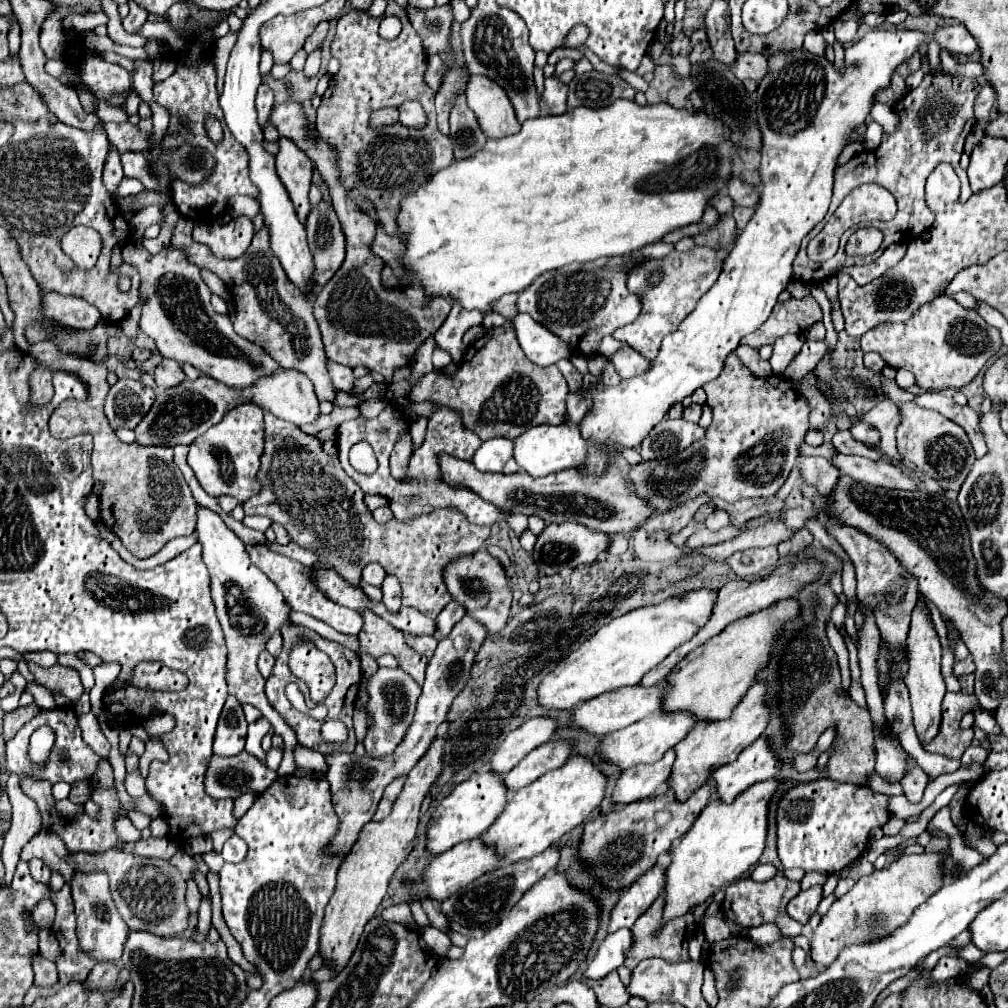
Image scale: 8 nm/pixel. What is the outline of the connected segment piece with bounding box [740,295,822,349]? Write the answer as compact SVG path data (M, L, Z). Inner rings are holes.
M812 295L804 299L790 299L786 303L778 303L766 323L758 331L746 335L740 343L758 349L762 345L772 345L786 333L804 333L818 321L822 321L822 309Z

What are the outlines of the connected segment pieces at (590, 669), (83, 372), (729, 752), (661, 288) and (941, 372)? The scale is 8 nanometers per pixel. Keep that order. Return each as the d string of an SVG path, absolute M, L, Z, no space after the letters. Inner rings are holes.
M692 591L684 597L672 597L660 605L634 609L608 625L600 627L576 651L550 671L538 687L538 705L544 709L574 709L582 701L590 701L602 693L636 685L646 671L656 667L678 645L696 635L708 621L718 591Z
M52 341L36 343L26 353L32 355L32 359L38 363L36 369L32 371L32 377L29 378L34 403L44 405L52 399L52 375L56 371L72 373L80 377L84 385L88 385L86 401L70 401L68 407L58 407L54 411L50 419L50 431L54 437L60 439L74 437L78 433L90 433L94 437L94 451L92 451L94 481L104 483L104 491L100 495L100 517L108 527L112 527L112 531L120 537L124 547L132 555L144 559L154 555L170 539L180 535L192 535L196 527L198 503L194 503L188 483L184 481L180 469L172 461L172 447L154 447L154 445L142 447L138 443L124 445L116 439L114 429L108 425L108 419L102 411L104 397L110 385L118 381L118 377L114 373L108 373L104 363L96 363L76 353L64 353Z
M766 683L752 685L752 689L748 689L748 695L744 695L740 699L740 705L736 705L736 711L732 711L732 715L728 719L714 721L708 725L696 725L688 733L688 737L684 737L684 741L680 741L674 747L676 763L674 763L672 775L666 785L668 785L668 789L674 791L674 797L678 801L686 801L696 789L700 789L704 785L704 781L708 779L708 775L714 769L718 769L724 763L734 761L742 753L742 749L752 745L764 733L764 729L768 725L768 717L770 717L770 709L764 705L766 691L768 691Z
M696 245L694 249L684 251L684 253L672 251L666 259L662 259L658 263L650 261L648 265L638 265L636 269L632 269L632 273L628 273L626 287L642 293L642 313L630 325L616 329L612 333L614 339L628 343L634 351L638 351L642 357L652 361L658 355L662 339L668 333L678 329L680 321L684 321L684 317L688 317L688 313L692 313L692 309L696 307L696 301L700 301L700 297L716 283L720 271L722 271L724 257L730 253L730 249L732 249L732 245L728 245L728 247L700 247L700 245ZM652 269L664 271L664 279L656 287L646 285L648 271L652 271Z
M940 295L936 301L920 307L906 323L884 323L870 329L862 339L862 351L874 351L894 367L906 367L914 373L916 385L922 389L942 391L968 385L992 357L1000 353L1000 331L988 325L976 311L968 311L954 297Z

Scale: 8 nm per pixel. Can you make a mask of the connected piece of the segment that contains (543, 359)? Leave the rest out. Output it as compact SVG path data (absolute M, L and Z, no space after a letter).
M518 313L512 319L512 323L514 323L522 351L526 353L526 357L532 363L536 363L540 367L548 367L548 365L554 365L560 359L572 355L568 345L564 345L564 341L560 341L560 337L556 337L552 331L544 329L528 313Z

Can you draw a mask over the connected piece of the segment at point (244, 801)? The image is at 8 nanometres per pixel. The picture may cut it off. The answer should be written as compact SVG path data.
M253 791L252 793L246 793L240 796L238 799L235 799L233 811L234 816L237 819L240 819L246 813L246 811L253 805L255 799L256 794Z

